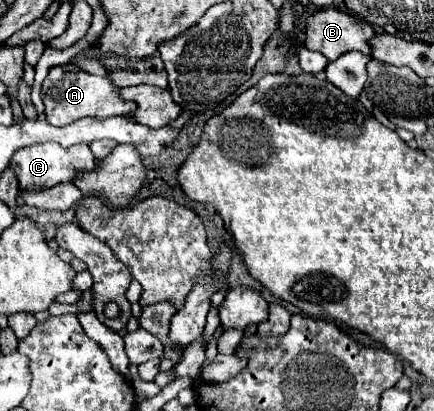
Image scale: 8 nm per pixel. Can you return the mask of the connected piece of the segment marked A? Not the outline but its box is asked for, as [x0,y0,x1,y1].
[43,65,135,125]

